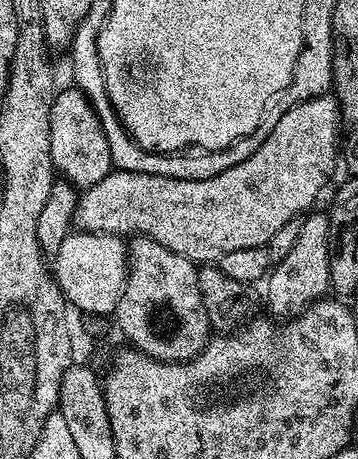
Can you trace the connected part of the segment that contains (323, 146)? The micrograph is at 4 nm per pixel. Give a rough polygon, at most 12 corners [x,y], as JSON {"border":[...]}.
{"border":[[339,102],[282,113],[254,157],[182,181],[113,169],[75,226],[197,265],[267,247],[338,167]]}

